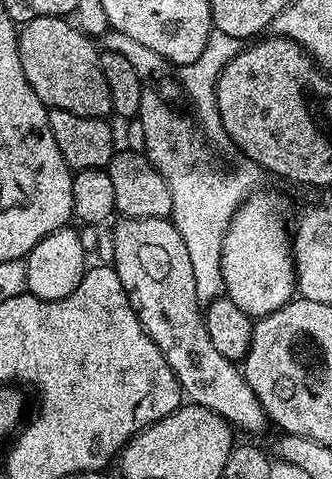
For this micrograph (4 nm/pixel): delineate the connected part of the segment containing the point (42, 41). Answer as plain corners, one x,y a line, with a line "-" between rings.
41,16
21,25
16,36
20,66
24,66
28,86
36,90
36,98
47,109
59,108
88,118
106,118
113,113
112,94
108,94
108,82
104,82
104,70
98,61
100,52
94,44
64,16

